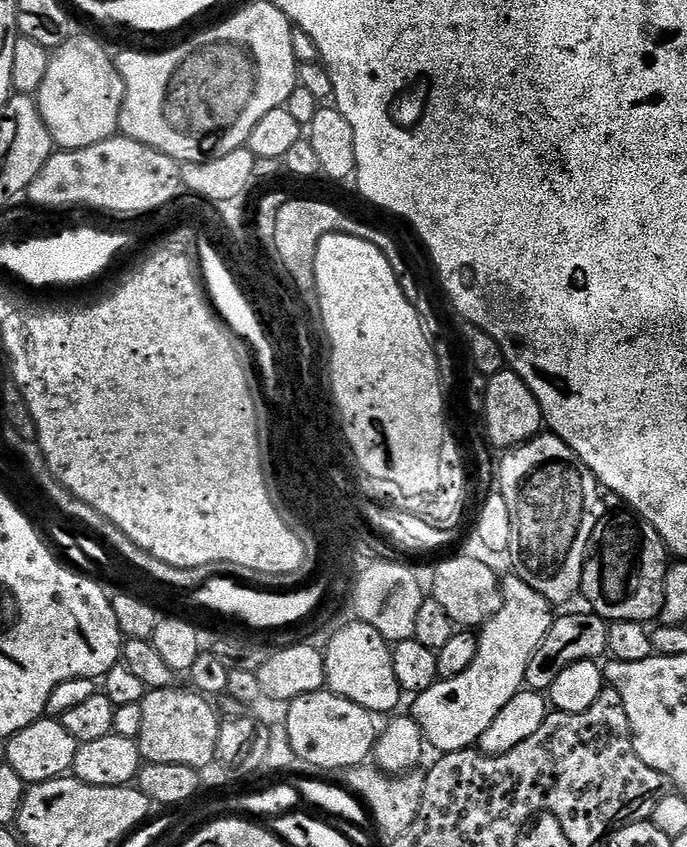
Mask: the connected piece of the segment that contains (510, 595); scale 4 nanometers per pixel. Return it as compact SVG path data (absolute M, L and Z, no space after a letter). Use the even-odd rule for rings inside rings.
M514 574L502 584L502 603L498 611L479 629L478 655L466 674L458 678L437 680L430 690L419 693L410 709L410 715L420 727L425 741L437 748L437 753L460 752L479 745L490 722L498 718L502 706L510 702L525 687L526 666L534 658L534 650L542 646L542 638L550 630L554 606L538 590L526 586Z

